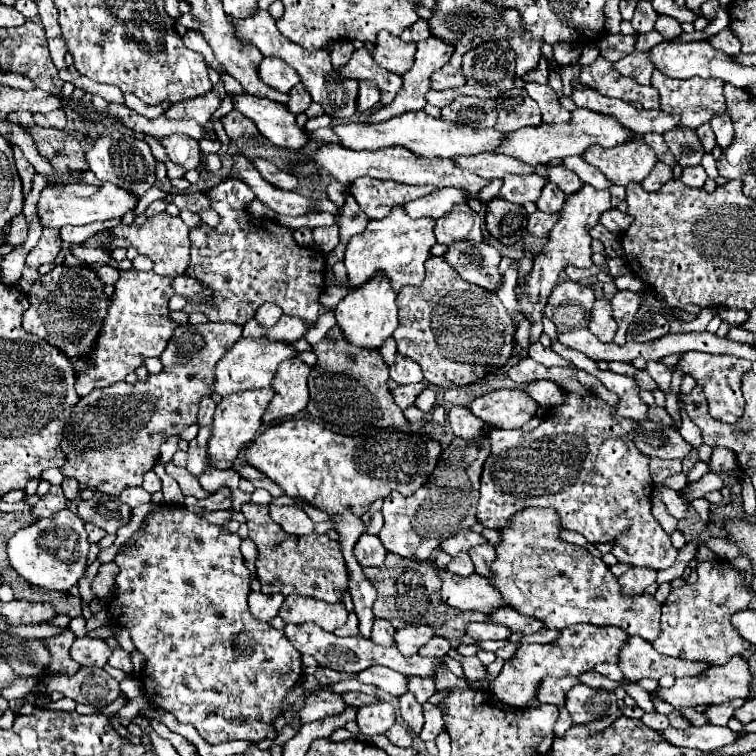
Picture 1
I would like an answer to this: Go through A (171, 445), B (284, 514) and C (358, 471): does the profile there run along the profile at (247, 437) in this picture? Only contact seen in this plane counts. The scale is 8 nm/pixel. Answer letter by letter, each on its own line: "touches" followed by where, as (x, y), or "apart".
A: apart
B: apart
C: touches (254, 439)

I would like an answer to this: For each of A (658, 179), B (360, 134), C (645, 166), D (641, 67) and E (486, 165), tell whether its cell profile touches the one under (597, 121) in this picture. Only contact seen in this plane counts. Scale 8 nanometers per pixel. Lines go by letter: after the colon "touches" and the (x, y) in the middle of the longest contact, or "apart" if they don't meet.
A: apart
B: touches (502, 142)
C: touches (609, 147)
D: apart
E: touches (516, 158)

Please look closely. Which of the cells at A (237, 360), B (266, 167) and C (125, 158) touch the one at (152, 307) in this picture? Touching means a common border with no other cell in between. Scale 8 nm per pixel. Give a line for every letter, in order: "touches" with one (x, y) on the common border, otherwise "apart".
A: apart
B: apart
C: apart

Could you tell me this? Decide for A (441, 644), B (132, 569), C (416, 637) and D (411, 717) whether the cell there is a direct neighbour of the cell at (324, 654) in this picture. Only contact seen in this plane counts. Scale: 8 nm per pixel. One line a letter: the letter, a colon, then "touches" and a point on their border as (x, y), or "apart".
A: touches (432, 656)
B: touches (291, 643)
C: touches (403, 654)
D: apart

